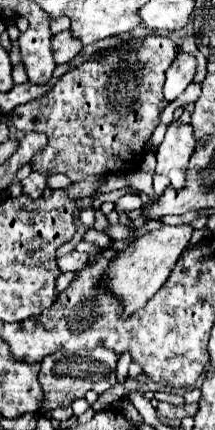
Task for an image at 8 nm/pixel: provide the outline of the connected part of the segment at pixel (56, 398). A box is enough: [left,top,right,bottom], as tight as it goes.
[39,346,117,408]

